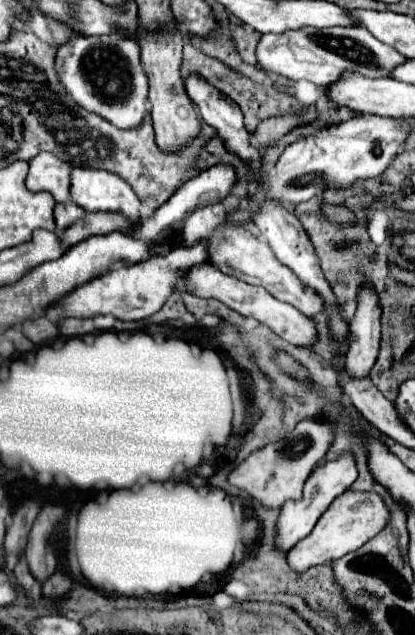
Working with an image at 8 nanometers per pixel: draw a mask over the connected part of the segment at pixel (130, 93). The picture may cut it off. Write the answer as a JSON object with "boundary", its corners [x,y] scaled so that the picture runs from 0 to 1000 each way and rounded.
{"boundary":[[[289,52],[251,58],[183,58],[140,77],[135,109],[145,112],[169,153],[188,165],[246,181],[289,203],[318,203],[342,194],[357,172],[357,121],[347,118],[333,83],[333,65],[299,61]]]}

